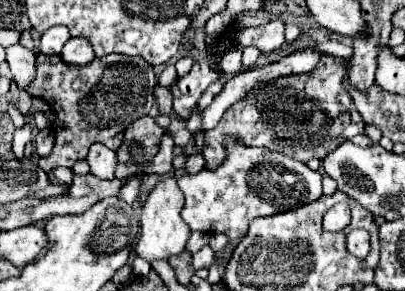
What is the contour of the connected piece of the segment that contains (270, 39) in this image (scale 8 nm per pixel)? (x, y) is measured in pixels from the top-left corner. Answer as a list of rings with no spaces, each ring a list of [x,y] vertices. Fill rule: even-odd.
[[[274,19],[264,27],[242,29],[238,33],[238,45],[242,45],[242,47],[252,45],[252,47],[260,49],[262,53],[270,53],[274,49],[280,49],[286,43],[284,27],[286,27],[286,23],[282,19]]]

